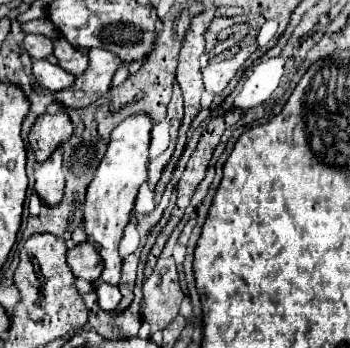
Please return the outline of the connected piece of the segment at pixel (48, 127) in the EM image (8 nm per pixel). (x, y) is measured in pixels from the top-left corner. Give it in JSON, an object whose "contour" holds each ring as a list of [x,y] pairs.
{"contour":[[[57,113],[37,119],[37,125],[33,125],[29,133],[29,145],[35,151],[35,157],[39,163],[47,161],[55,149],[59,149],[69,137],[73,135],[73,123],[67,113]]]}

